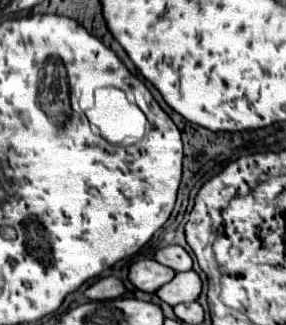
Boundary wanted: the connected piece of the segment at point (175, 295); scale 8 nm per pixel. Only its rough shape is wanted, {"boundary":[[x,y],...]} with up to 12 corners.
{"boundary":[[194,270],[176,274],[156,290],[166,304],[194,302],[202,282]]}

